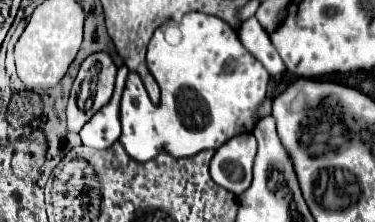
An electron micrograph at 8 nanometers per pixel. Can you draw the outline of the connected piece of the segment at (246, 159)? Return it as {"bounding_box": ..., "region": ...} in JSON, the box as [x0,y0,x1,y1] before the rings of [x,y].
{"bounding_box":[211,133,257,195],"region":[[[251,133],[237,135],[221,145],[211,159],[211,177],[217,185],[241,195],[251,185],[251,167],[257,141]]]}

